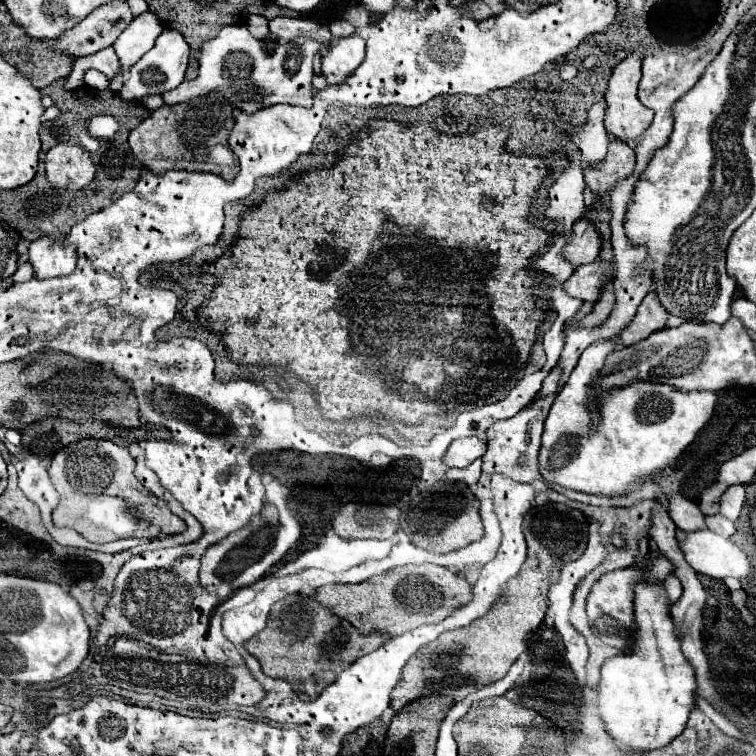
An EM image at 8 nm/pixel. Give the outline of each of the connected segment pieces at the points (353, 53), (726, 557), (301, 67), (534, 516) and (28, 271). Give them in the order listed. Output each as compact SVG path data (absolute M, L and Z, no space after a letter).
M357 34L339 38L329 44L321 58L321 72L327 84L341 84L365 58L365 40Z
M711 530L685 532L683 540L677 540L687 564L697 572L711 578L747 578L751 564L745 552L729 538L723 538Z
M245 24L225 26L217 38L203 42L199 56L199 76L195 80L183 80L177 88L163 94L165 104L189 102L195 96L209 94L211 90L221 90L221 94L243 112L251 114L259 108L273 104L291 106L313 106L313 56L327 48L325 42L297 36L289 44L269 46L263 40L251 36Z
M549 502L545 506L531 508L523 520L527 558L519 574L505 584L503 596L485 616L473 620L465 628L441 634L435 642L425 644L415 656L411 656L391 692L393 712L397 714L409 702L431 694L463 700L463 696L501 680L511 664L527 650L529 634L541 626L547 610L547 592L549 586L559 580L559 568L577 560L587 548L587 528L589 522L583 512L567 508L565 504Z
M25 262L25 264L21 264L19 266L19 270L11 276L11 282L15 284L15 282L23 282L23 280L29 280L29 278L33 278L35 276L35 272L33 272L33 268L31 268L31 262Z

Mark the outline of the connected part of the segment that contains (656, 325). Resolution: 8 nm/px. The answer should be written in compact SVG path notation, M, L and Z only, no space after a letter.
M649 292L643 298L641 306L637 308L637 314L631 320L631 324L617 336L617 344L619 346L631 346L635 342L641 342L649 334L653 334L655 330L665 328L665 320L667 320L667 312L659 304L657 296L653 292Z

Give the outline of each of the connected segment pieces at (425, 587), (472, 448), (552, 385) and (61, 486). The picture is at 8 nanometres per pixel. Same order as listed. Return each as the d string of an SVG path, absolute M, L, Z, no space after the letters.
M407 564L391 568L359 584L329 584L315 592L315 600L327 606L331 614L349 620L359 634L381 632L381 636L399 636L415 626L435 624L451 616L457 608L471 600L471 586L437 564Z
M477 436L459 438L459 440L451 442L451 446L447 448L447 452L443 456L443 462L451 468L465 468L473 460L481 458L483 452L485 452L483 438L477 438Z
M559 364L553 368L553 372L545 378L543 382L543 388L539 392L539 396L547 396L547 394L555 394L557 392L557 386L559 386L559 380L561 380L561 368Z
M79 440L61 448L51 466L49 478L59 492L59 506L53 512L53 524L73 528L89 542L111 542L119 538L157 538L181 534L187 526L169 506L151 496L133 474L135 460L127 448L109 440Z

